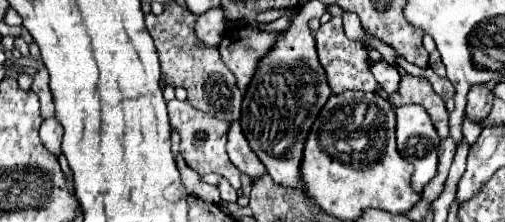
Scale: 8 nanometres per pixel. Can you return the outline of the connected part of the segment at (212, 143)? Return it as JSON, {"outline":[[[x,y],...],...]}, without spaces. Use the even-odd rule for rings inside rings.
{"outline":[[[172,100],[168,102],[168,114],[170,114],[170,124],[172,128],[178,130],[182,142],[180,142],[180,154],[186,160],[186,164],[196,170],[200,176],[218,172],[222,174],[236,190],[240,190],[240,170],[230,162],[228,154],[226,154],[226,128],[228,122],[226,120],[218,120],[210,114],[204,114],[200,110],[194,110],[186,100]]]}

